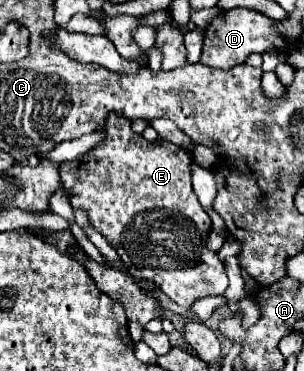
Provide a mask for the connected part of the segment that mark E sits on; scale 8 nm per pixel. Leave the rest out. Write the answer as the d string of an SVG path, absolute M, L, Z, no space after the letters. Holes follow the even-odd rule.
M110 114L106 120L106 140L84 158L62 164L60 172L62 184L70 196L70 204L88 212L92 226L102 232L110 246L118 252L120 260L126 266L126 272L132 278L156 284L170 300L174 300L182 308L190 308L198 298L204 296L220 296L228 288L224 262L218 258L216 252L206 248L212 220L200 206L192 188L190 164L192 158L184 148L162 138L148 142L140 134L134 134L130 130L128 118ZM100 162L108 162L106 174L112 176L110 180L102 176Z

